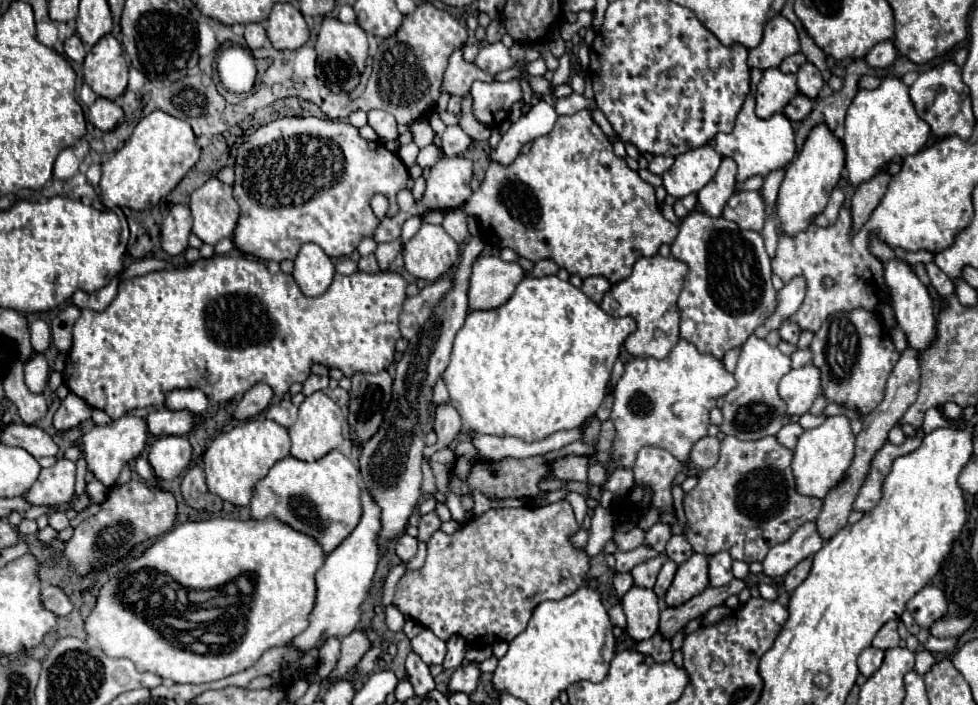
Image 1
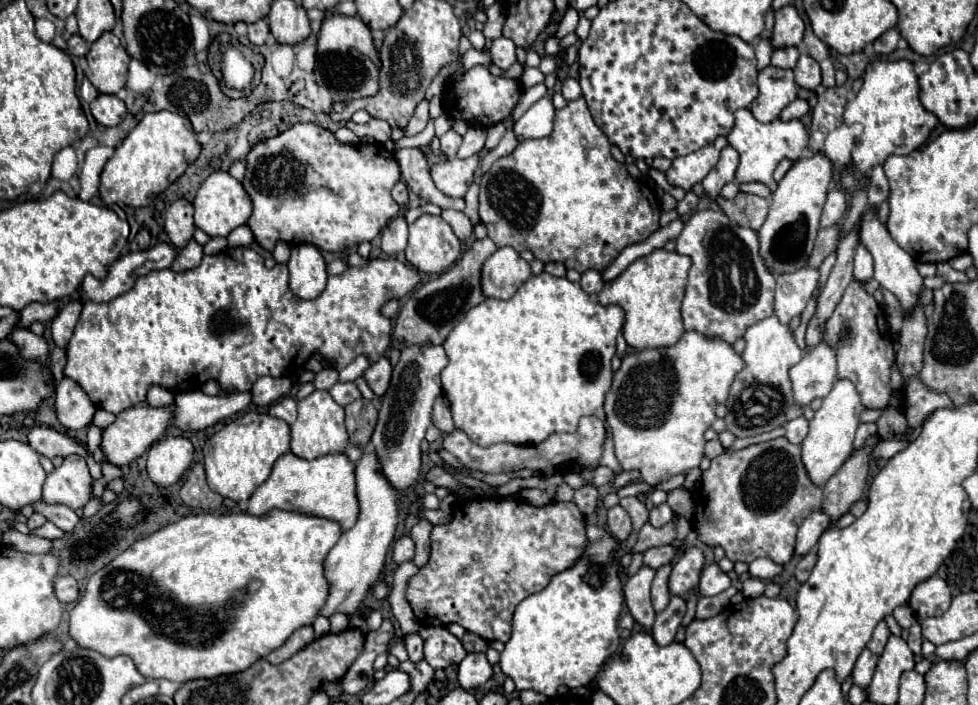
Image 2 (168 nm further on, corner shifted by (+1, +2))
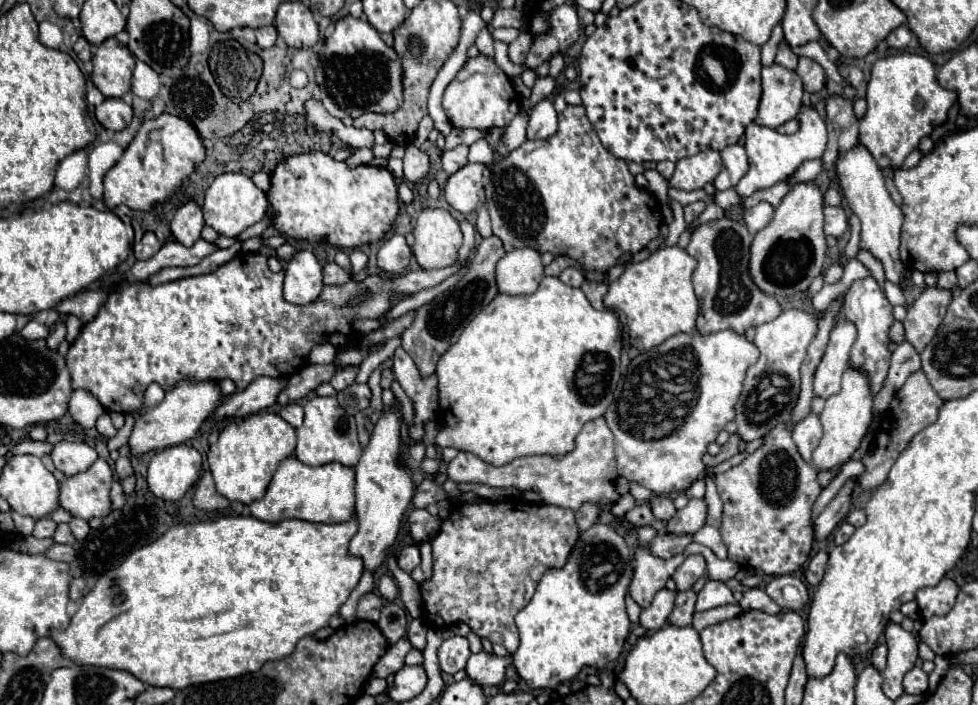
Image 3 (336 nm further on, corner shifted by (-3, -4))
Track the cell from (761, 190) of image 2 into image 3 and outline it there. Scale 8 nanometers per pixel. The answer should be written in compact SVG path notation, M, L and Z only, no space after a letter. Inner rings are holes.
M729 188L729 190L723 190L723 192L715 192L713 202L717 206L721 206L721 208L729 208L729 206L737 206L739 196L737 196L737 192L733 188Z

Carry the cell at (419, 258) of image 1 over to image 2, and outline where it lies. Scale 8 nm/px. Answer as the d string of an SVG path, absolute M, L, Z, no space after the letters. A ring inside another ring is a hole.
M423 214L409 224L407 260L425 274L445 272L461 254L461 242L441 216Z

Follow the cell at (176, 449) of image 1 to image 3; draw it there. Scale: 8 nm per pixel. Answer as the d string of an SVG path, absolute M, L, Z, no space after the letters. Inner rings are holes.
M189 443L159 450L149 462L149 490L161 500L181 500L197 482L202 456Z

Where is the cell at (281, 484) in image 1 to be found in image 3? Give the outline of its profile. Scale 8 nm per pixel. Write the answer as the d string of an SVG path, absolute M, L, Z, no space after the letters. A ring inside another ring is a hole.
M297 456L285 458L275 470L267 494L249 504L255 518L265 522L279 522L287 518L307 520L307 522L347 522L355 510L355 472L339 462L323 466L307 466Z

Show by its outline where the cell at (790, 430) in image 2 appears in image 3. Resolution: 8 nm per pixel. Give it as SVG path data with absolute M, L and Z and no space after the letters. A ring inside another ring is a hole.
M809 414L803 422L799 422L793 428L793 442L797 444L799 454L805 458L807 464L813 464L811 454L817 448L821 436L823 436L823 428L821 428L821 422L819 422L817 414Z

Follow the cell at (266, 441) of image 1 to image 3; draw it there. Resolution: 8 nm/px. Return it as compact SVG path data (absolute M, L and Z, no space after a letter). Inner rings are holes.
M257 412L237 422L229 422L207 454L217 492L227 500L243 504L259 500L265 494L279 462L293 454L295 442L295 428L275 412Z

